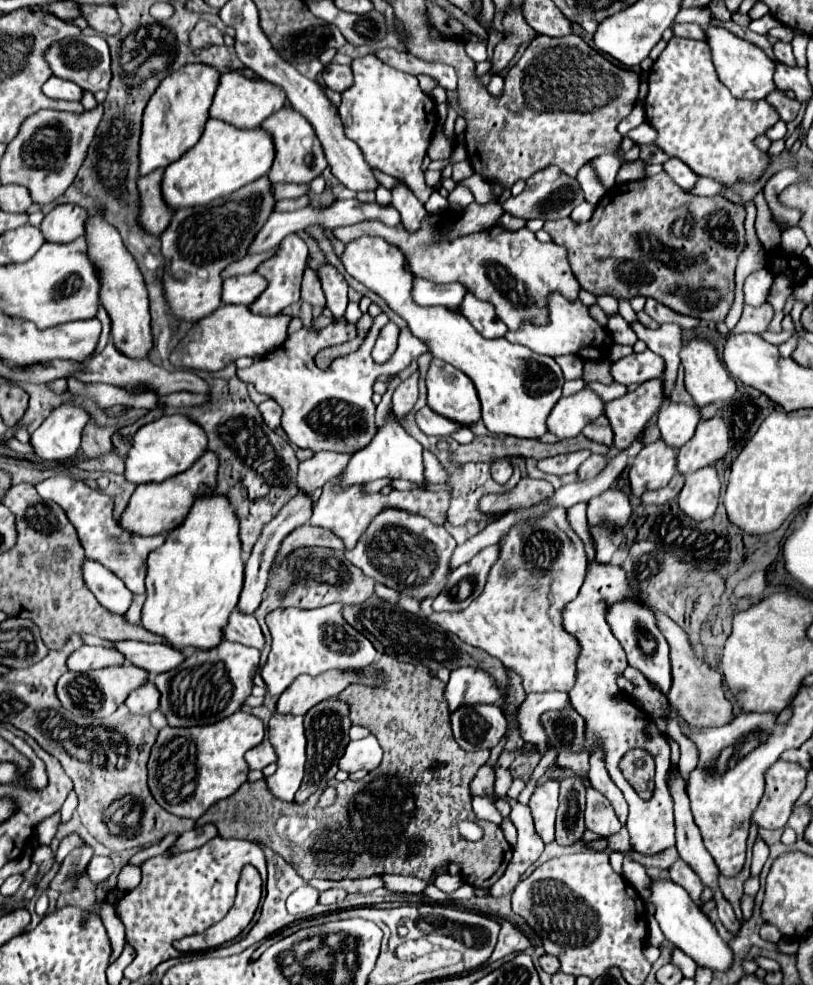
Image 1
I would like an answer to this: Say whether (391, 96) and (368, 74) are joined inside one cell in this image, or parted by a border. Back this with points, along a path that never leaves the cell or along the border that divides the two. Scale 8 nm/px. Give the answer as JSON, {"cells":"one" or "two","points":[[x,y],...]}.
{"cells":"one","points":[[379,87]]}

